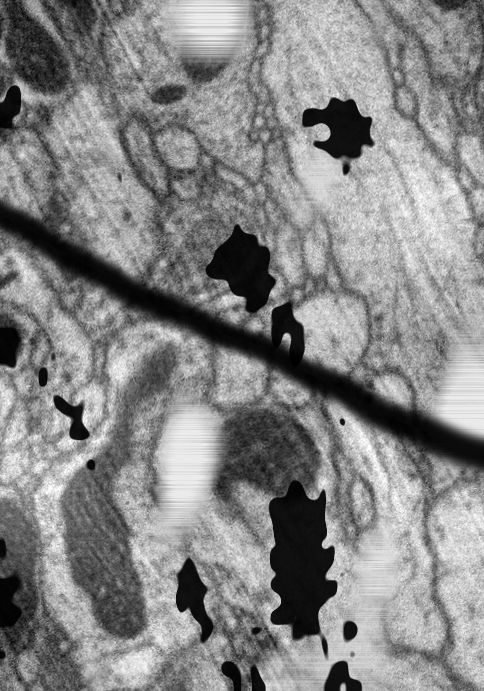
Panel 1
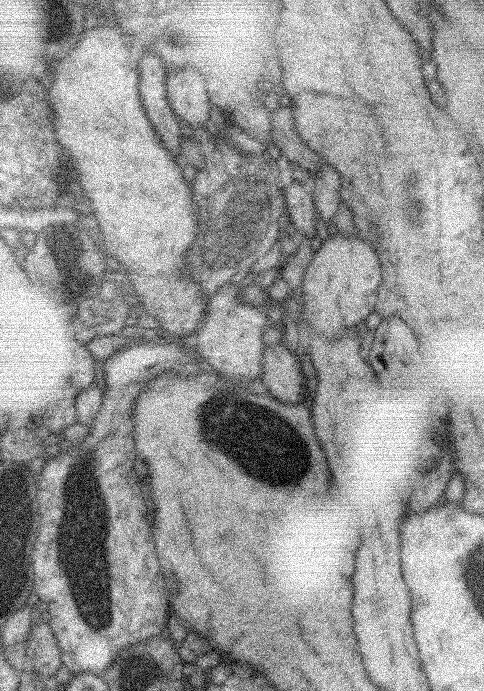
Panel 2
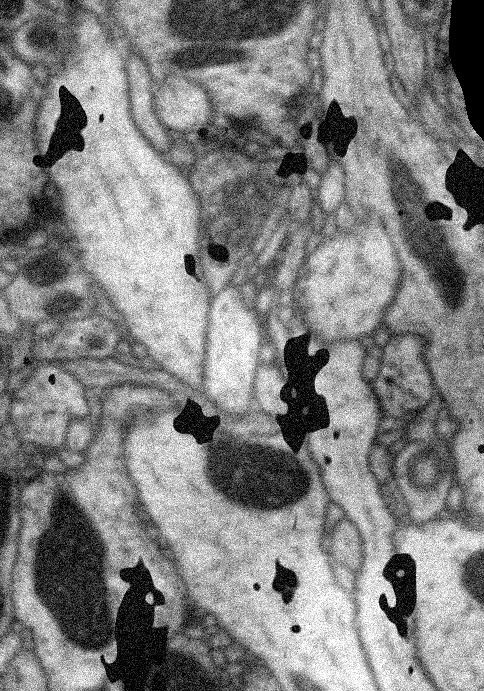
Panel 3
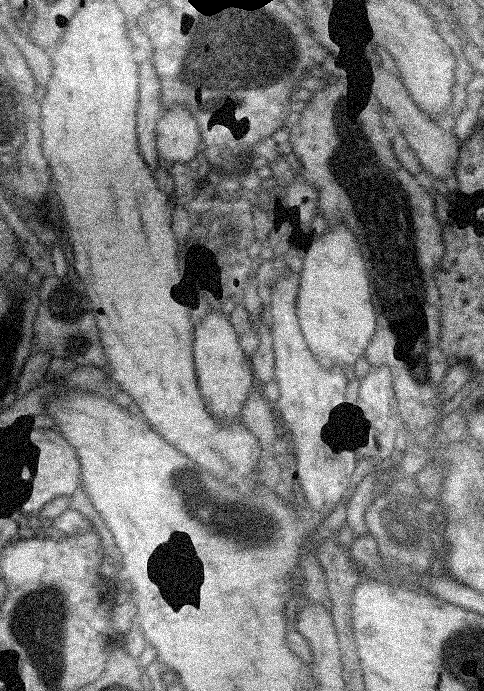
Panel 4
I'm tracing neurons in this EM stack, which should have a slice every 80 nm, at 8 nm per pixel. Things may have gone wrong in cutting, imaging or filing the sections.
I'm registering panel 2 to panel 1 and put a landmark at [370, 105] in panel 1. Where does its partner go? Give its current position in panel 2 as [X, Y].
[396, 98]

